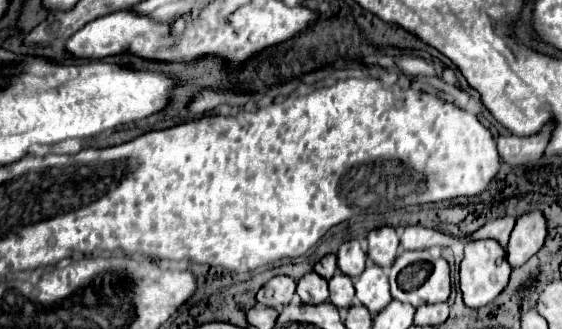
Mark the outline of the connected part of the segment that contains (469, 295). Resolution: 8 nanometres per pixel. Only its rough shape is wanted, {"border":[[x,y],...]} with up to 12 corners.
{"border":[[492,238],[470,240],[460,262],[468,308],[492,302],[512,266]]}

